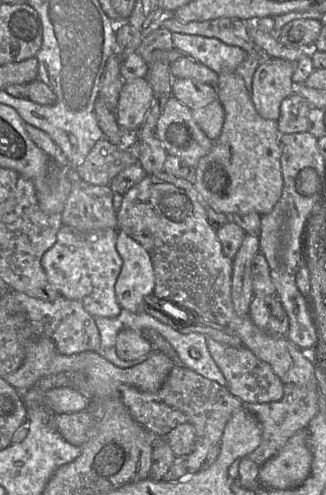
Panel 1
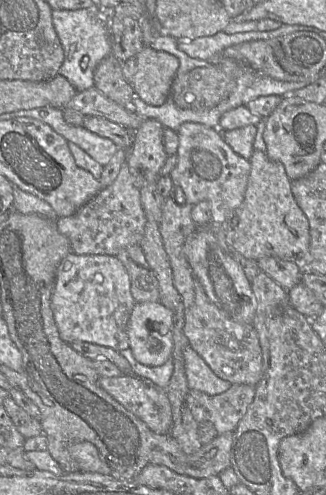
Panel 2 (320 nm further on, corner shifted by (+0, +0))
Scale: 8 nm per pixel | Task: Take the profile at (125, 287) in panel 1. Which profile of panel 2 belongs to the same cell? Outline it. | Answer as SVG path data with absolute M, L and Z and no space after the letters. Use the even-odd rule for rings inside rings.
M161 302L136 303L127 333L129 348L139 363L160 366L172 357L172 315Z

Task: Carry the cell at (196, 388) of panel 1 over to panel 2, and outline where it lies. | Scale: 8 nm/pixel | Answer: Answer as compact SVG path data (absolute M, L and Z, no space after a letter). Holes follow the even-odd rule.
M232 384L229 389L216 395L209 395L198 390L190 389L187 396L187 404L194 419L198 423L204 421L212 422L217 434L234 432L239 421L245 415L248 406L252 403L255 390L255 386L248 384Z

